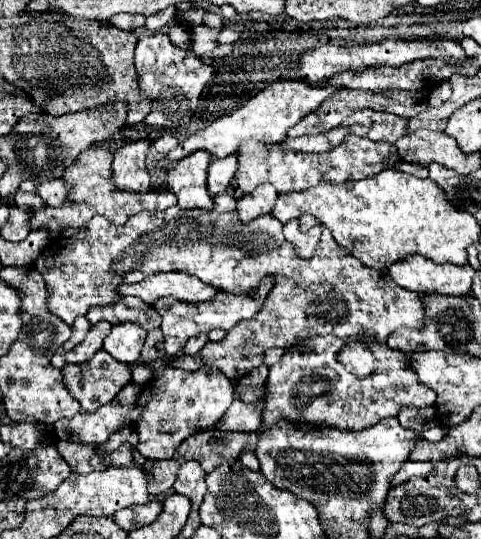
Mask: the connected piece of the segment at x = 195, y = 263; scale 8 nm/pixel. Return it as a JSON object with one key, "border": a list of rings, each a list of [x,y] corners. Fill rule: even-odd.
{"border":[[[220,194],[216,198],[216,204],[212,210],[182,210],[178,206],[172,206],[162,212],[140,212],[138,216],[132,216],[126,224],[114,226],[104,216],[94,216],[84,228],[80,228],[74,236],[66,240],[56,240],[50,244],[34,262],[34,268],[44,276],[50,298],[48,308],[52,314],[62,318],[66,324],[72,326],[72,322],[78,316],[84,316],[90,306],[104,306],[120,300],[120,294],[116,288],[124,282],[140,282],[156,272],[186,272],[192,276],[198,276],[202,282],[226,290],[232,294],[254,294],[258,290],[258,284],[272,276],[274,288],[264,300],[264,306],[260,312],[250,318],[238,322],[236,328],[232,328],[222,342],[208,342],[198,354],[194,356],[178,356],[170,360],[168,368],[182,368],[188,372],[194,372],[202,366],[216,366],[222,370],[222,374],[230,380],[238,380],[240,376],[248,374],[252,368],[260,366],[264,362],[264,352],[268,348],[284,348],[294,346],[300,340],[322,336],[322,334],[334,334],[336,338],[360,338],[364,334],[364,340],[374,340],[386,344],[390,334],[398,328],[420,328],[426,316],[424,308],[424,296],[404,290],[386,272],[378,272],[366,266],[358,268],[358,260],[330,234],[326,226],[322,226],[322,238],[318,242],[318,248],[312,256],[312,260],[302,260],[302,256],[296,254],[294,244],[286,242],[282,234],[282,222],[278,222],[274,216],[266,214],[262,218],[256,218],[248,224],[238,220],[236,210],[236,198],[232,194]]]}

